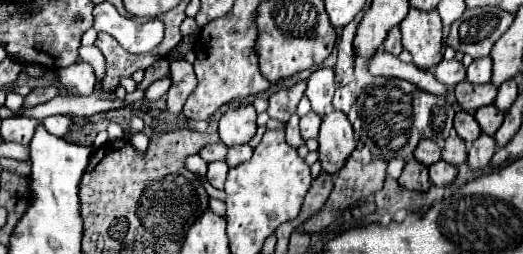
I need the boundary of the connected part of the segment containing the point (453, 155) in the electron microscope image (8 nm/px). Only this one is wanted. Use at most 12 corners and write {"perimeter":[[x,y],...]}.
{"perimeter":[[450,135],[442,159],[450,165],[466,163],[466,145],[458,135]]}

